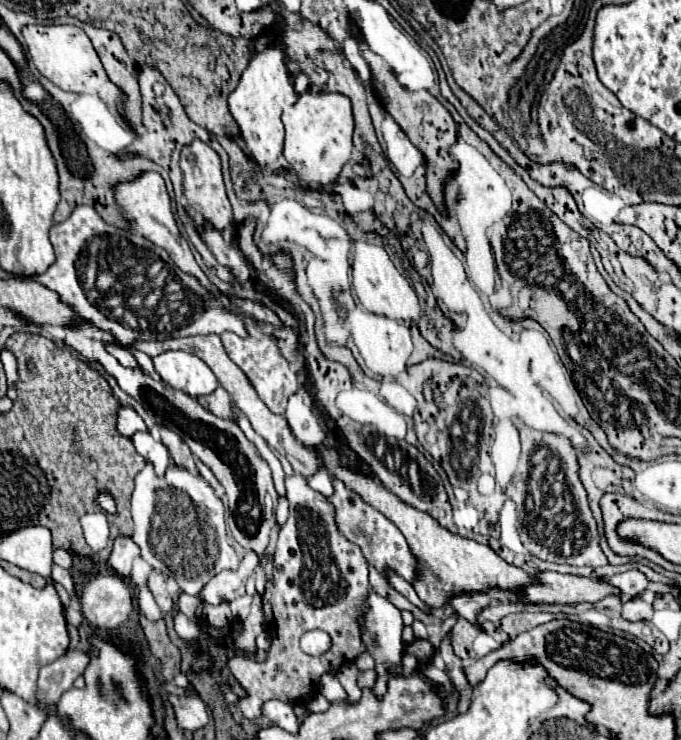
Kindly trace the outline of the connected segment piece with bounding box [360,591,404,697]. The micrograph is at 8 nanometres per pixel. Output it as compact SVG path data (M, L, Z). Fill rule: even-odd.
M374 591L370 593L370 597L366 599L366 609L364 609L364 617L360 619L360 625L362 625L362 641L368 649L368 653L374 657L376 661L376 673L378 673L378 681L374 685L374 693L378 697L382 697L386 693L386 681L390 679L388 675L388 667L392 665L400 665L402 663L402 617L400 617L400 611L384 597L376 595Z

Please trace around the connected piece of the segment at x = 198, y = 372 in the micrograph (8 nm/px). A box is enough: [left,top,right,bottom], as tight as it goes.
[154,351,218,399]

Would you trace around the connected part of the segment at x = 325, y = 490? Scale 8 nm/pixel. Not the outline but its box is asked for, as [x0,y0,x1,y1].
[308,467,332,497]

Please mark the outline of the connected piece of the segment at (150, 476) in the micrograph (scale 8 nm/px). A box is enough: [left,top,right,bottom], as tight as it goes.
[132,465,240,595]

